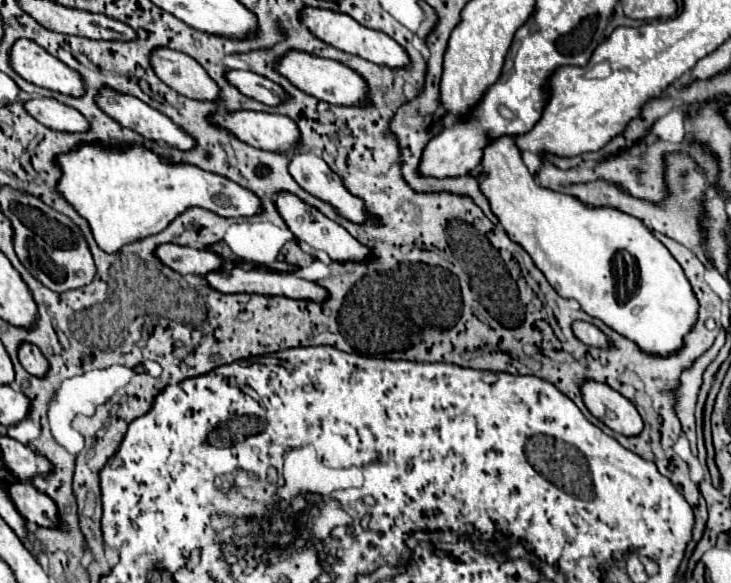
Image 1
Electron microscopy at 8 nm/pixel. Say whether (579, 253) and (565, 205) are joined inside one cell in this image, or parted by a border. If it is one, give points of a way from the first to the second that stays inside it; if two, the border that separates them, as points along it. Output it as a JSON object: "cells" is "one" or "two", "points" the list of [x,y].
{"cells":"one","points":[[565,229]]}

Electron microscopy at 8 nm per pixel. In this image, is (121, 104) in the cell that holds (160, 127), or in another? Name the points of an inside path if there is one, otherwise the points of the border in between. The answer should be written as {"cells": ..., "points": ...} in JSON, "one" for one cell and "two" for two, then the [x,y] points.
{"cells":"one","points":[[143,108]]}

